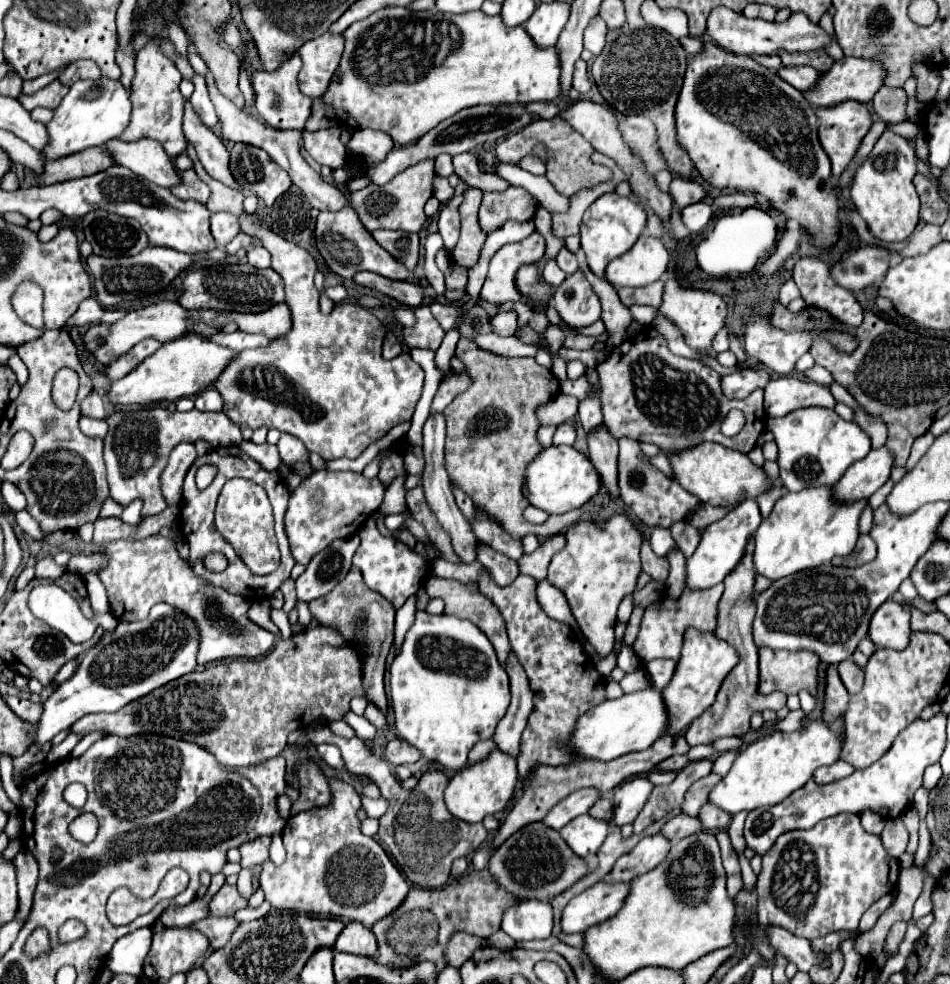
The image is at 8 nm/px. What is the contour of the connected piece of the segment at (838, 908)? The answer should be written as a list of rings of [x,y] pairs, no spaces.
[[[840,813],[834,817],[828,817],[812,829],[796,829],[786,831],[776,839],[776,843],[770,847],[770,851],[762,857],[762,871],[758,875],[758,923],[756,923],[756,939],[754,947],[764,959],[772,959],[772,951],[768,947],[768,939],[764,939],[764,927],[784,927],[790,933],[804,937],[804,939],[816,939],[824,937],[832,931],[840,929],[858,929],[858,921],[862,913],[878,901],[882,895],[892,893],[898,883],[900,867],[898,863],[890,863],[890,855],[886,853],[882,841],[878,835],[866,833],[860,825],[858,815],[852,813]]]

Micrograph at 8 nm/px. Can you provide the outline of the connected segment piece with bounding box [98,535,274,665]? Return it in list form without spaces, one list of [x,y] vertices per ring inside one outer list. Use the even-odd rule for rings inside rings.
[[[150,535],[140,541],[112,541],[106,545],[102,555],[106,555],[110,563],[102,573],[98,573],[98,577],[108,591],[114,615],[122,621],[142,621],[148,617],[152,605],[160,601],[172,603],[180,611],[188,613],[200,627],[198,665],[228,657],[256,659],[272,649],[274,635],[246,617],[250,603],[240,595],[232,595],[196,577],[188,561],[178,555],[174,541],[164,539],[162,535]]]

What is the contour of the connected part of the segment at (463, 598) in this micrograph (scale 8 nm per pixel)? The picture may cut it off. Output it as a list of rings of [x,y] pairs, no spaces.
[[[428,577],[426,583],[424,583],[424,589],[428,591],[430,597],[442,597],[446,607],[444,607],[444,613],[448,615],[454,615],[454,617],[460,617],[460,619],[468,619],[472,621],[474,625],[478,625],[490,639],[490,643],[494,645],[496,649],[496,655],[498,655],[498,661],[504,665],[508,653],[512,651],[510,643],[508,643],[508,635],[506,635],[506,627],[504,627],[504,619],[500,615],[500,611],[492,605],[492,601],[484,595],[480,595],[478,591],[478,585],[476,583],[460,583],[460,581],[454,581],[454,579],[440,579],[440,577]]]

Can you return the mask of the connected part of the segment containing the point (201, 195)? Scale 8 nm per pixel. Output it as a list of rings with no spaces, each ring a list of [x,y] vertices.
[[[194,169],[180,171],[180,177],[182,177],[182,185],[172,187],[172,193],[178,199],[192,199],[192,201],[200,201],[202,205],[206,205],[210,197],[210,187],[204,181],[200,181],[196,171]]]

